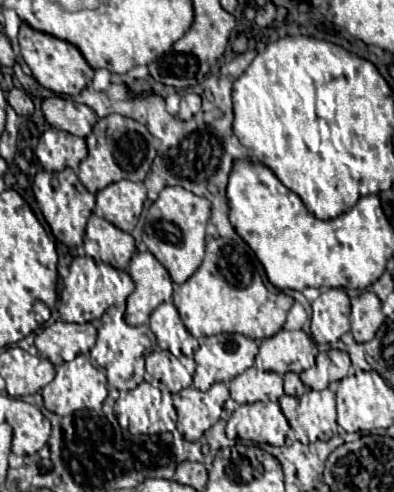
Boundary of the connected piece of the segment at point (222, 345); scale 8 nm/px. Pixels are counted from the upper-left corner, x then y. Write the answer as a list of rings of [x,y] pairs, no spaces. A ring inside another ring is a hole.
[[[215,334],[215,336],[207,336],[201,346],[195,352],[195,362],[197,362],[197,370],[193,374],[193,386],[201,392],[209,390],[215,382],[229,382],[231,378],[239,376],[241,372],[245,372],[247,368],[253,366],[257,356],[257,342],[243,336],[243,334]]]

